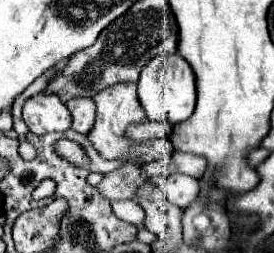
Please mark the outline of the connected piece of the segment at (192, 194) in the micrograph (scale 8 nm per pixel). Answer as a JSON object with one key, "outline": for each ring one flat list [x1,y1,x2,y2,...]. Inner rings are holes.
{"outline":[[180,173,170,177,158,177,154,181,164,189,164,193,168,195,168,201,178,205,180,209,186,209,198,197,198,191,200,191,200,183,194,177,180,175]]}

